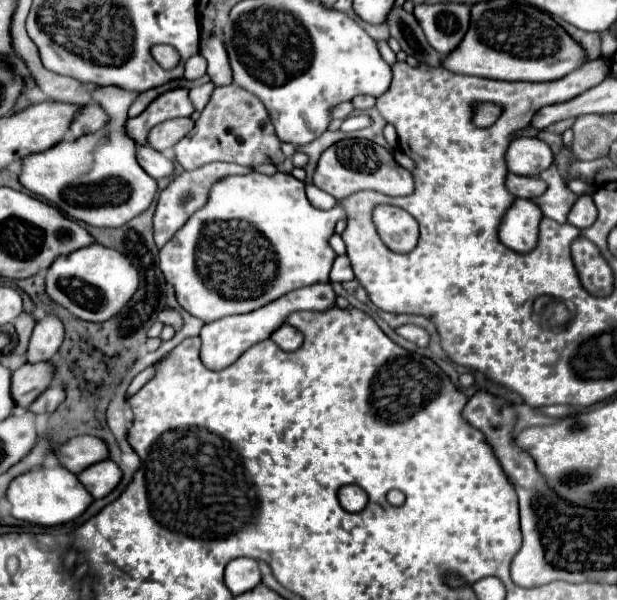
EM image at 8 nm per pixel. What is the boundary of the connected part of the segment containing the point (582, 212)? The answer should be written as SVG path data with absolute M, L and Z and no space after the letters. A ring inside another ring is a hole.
M589 194L579 196L577 202L573 204L569 216L567 216L569 224L573 224L573 226L577 226L577 228L587 228L587 226L591 226L591 224L595 222L595 218L597 218L597 208L595 208L593 198L591 198Z

